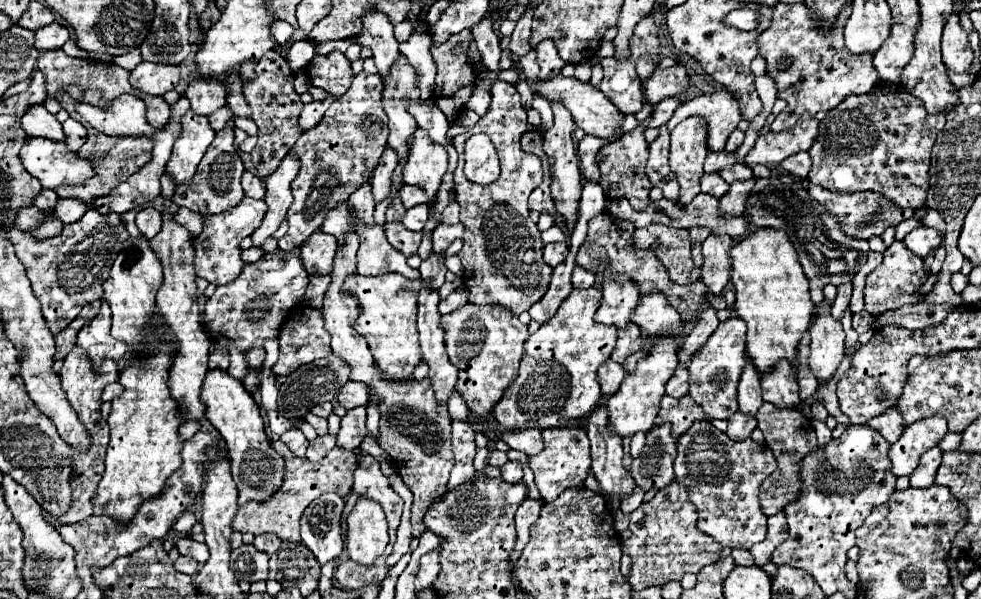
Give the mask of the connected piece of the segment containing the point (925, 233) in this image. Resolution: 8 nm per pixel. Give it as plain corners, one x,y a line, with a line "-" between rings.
917,227
911,233
907,233
907,237
903,239
905,247
911,249
917,257
927,257
933,249
937,249
941,245
941,231
937,231
935,227

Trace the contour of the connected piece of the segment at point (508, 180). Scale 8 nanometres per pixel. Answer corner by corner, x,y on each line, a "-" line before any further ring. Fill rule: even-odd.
497,79
489,93
489,111
469,133
455,137
455,149
459,153
459,165
455,169
455,201
461,205
461,223
465,227
459,259
463,263
463,283
469,291
471,303
499,303
509,307
513,315
521,315
531,305
541,301
553,275
553,269
543,261
541,233
531,221
527,209
527,199
541,183
543,173
539,157
531,157
519,147
521,135
527,131
527,111
521,107
517,89
-
479,131
491,137
501,161
501,177
491,185
471,183
463,175
463,145
473,133

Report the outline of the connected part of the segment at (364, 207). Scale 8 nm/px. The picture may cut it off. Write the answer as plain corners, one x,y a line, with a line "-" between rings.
371,175
363,181
363,185
349,197
351,203
355,203
355,219
373,225
373,209
375,201
371,201

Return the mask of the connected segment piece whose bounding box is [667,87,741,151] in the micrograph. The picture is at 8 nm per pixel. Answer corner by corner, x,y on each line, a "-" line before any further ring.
723,87
711,95
701,95
701,97
695,97
691,101
683,103
667,125
669,132
675,128
677,123
681,123
683,119
687,119
691,115
697,115
707,121
709,151
723,151
729,133
741,121
739,105
737,105
735,97
731,97
731,93
727,93

